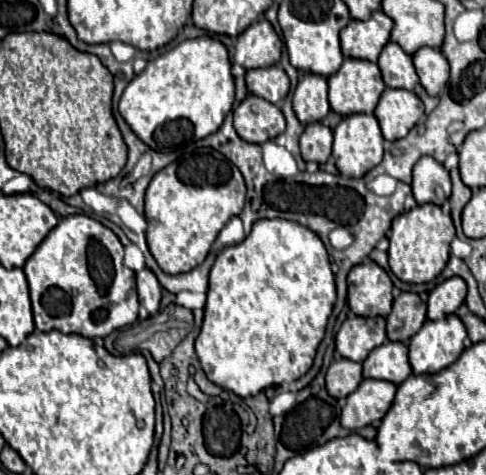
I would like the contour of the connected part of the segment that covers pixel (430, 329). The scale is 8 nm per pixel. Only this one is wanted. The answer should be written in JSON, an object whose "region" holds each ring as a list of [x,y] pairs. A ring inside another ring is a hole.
{"region":[[[448,315],[446,319],[440,319],[440,321],[426,321],[422,325],[422,329],[408,343],[408,359],[412,365],[412,373],[414,375],[432,375],[432,373],[438,373],[440,369],[448,367],[464,351],[464,347],[466,347],[464,341],[466,341],[466,327],[456,315]]]}

